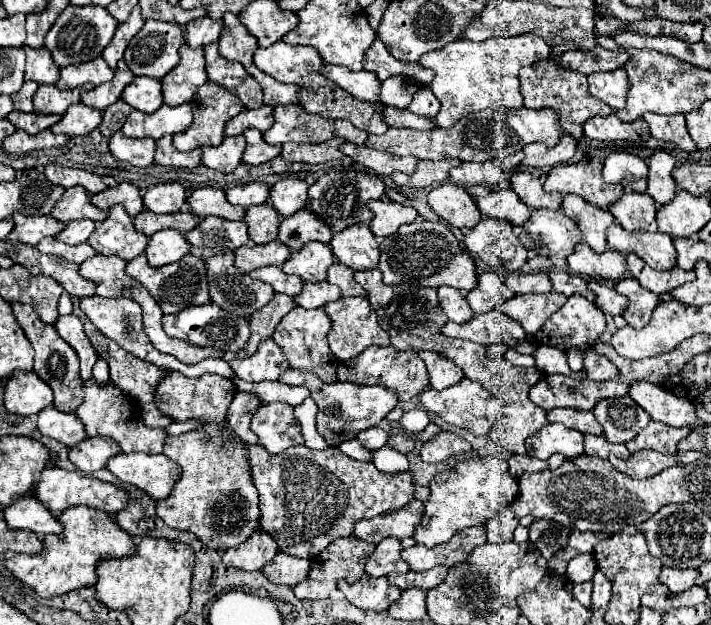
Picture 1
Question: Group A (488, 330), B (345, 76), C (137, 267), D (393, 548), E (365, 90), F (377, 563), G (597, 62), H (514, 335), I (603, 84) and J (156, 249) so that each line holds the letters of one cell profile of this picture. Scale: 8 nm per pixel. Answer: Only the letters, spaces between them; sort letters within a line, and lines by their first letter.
A H
B E
C
D F
G
I
J

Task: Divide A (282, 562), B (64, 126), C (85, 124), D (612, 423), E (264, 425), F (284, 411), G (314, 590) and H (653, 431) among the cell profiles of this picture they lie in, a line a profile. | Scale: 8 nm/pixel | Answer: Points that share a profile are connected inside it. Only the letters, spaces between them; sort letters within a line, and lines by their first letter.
A
B C
D
E F
G
H

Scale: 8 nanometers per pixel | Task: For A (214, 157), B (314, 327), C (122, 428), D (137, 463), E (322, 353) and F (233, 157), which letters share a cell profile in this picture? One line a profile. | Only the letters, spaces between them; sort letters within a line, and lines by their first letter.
A F
B E
C
D

